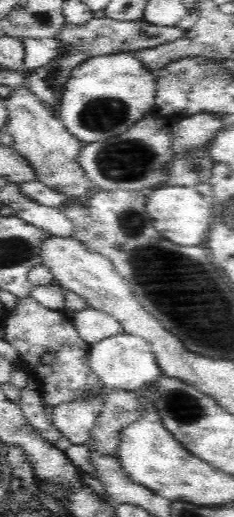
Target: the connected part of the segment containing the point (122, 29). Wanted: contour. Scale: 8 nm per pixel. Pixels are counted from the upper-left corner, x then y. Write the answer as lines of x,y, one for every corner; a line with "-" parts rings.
106,16
96,18
91,17
85,22
70,23
64,21
61,28
58,28
53,38
58,42
59,54
31,71
28,76
27,90
41,101
57,117
62,113
62,99
64,91
74,75
74,71
98,56
106,56
120,52
136,52
142,49
154,49
160,45
180,39
186,35
179,26
164,27
152,25
144,19
134,21
114,21

